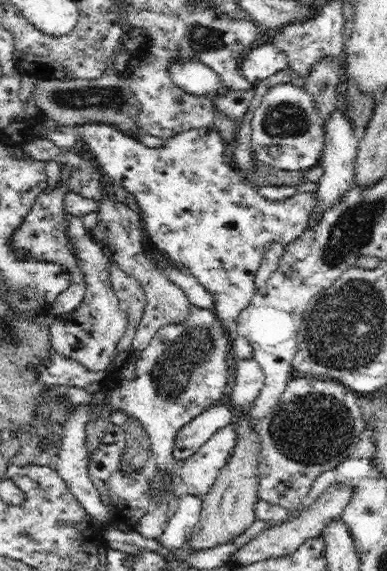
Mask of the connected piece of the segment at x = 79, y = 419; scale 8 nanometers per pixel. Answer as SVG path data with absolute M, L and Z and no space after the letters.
M91 402L89 404L79 404L69 412L69 416L63 420L63 428L61 428L62 448L55 460L54 467L59 477L67 484L70 493L79 501L79 505L83 507L87 514L93 516L98 524L104 526L108 524L109 512L108 508L103 505L103 501L101 501L99 491L95 489L93 482L90 480L88 469L91 459L86 448L85 425L90 420L95 419L96 416Z

